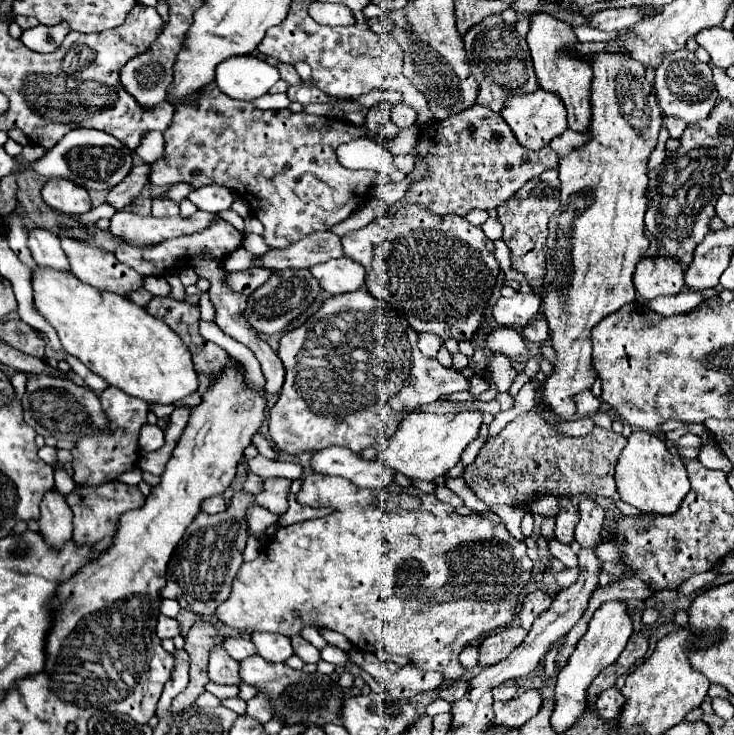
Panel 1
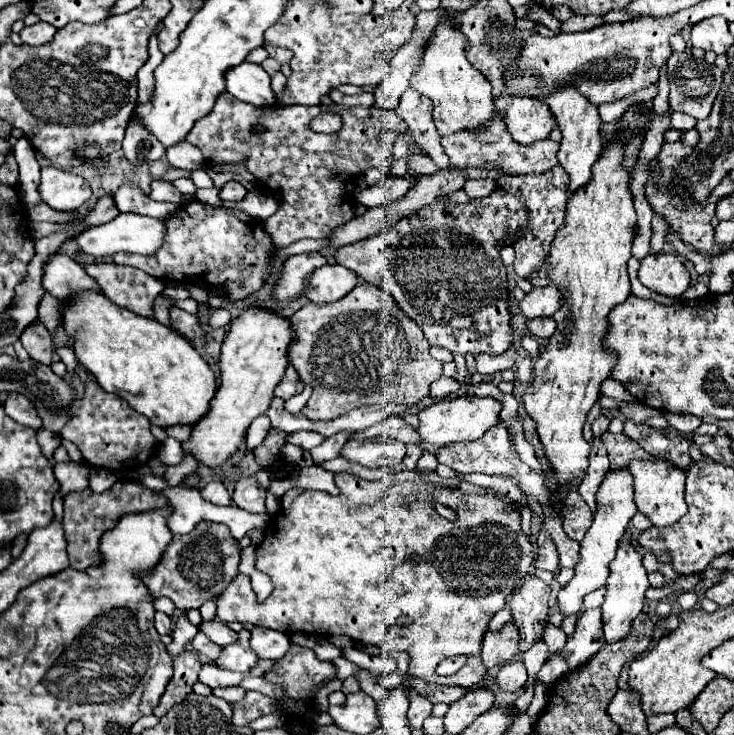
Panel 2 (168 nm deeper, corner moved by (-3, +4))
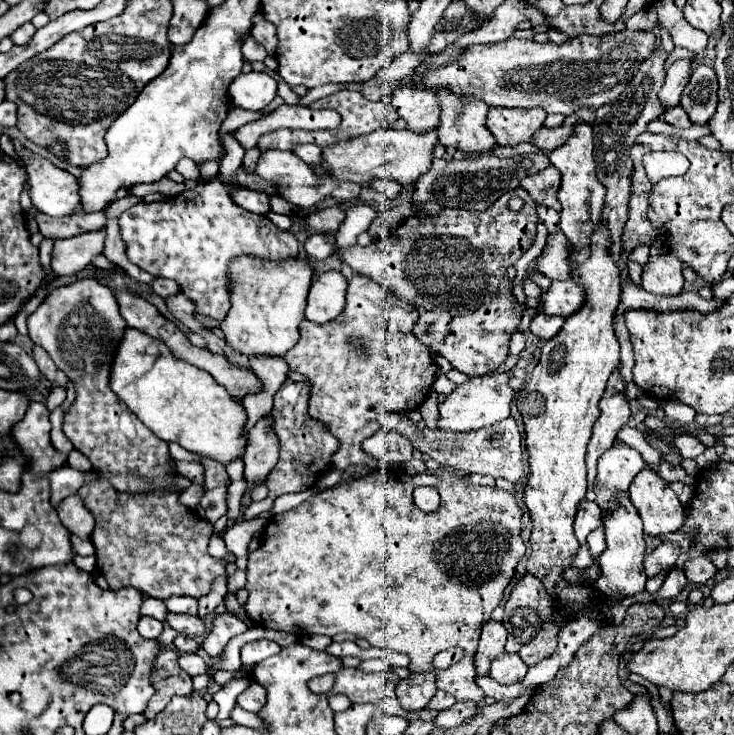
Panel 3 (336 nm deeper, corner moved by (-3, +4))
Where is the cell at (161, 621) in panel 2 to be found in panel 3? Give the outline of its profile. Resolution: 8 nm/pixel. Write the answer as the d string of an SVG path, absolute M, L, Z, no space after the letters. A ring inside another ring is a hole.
M142 617L140 623L138 623L138 633L142 637L150 637L150 639L160 637L162 629L164 629L164 623L158 621L158 619L154 619L154 617Z

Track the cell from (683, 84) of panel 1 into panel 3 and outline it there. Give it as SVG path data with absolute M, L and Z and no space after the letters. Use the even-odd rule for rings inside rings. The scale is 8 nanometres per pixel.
M694 65L688 83L684 87L680 105L696 125L706 125L716 111L718 79L712 67Z

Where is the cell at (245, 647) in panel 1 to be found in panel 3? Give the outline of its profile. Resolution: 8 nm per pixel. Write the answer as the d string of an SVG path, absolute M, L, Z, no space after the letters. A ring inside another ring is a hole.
M168 613L166 623L176 629L182 635L188 637L204 637L208 633L208 627L204 625L204 621L200 617L192 617L192 615L176 615L176 613Z

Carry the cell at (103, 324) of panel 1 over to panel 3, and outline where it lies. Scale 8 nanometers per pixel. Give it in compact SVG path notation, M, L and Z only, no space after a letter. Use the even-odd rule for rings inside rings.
M126 327L118 343L110 367L110 389L162 441L176 441L184 449L224 465L244 455L246 441L240 437L246 423L244 407L234 403L230 393L210 373L176 359L166 345L138 329Z

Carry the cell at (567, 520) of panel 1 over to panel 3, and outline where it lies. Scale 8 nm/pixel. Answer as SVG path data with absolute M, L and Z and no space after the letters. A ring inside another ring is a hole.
M580 501L578 513L574 517L574 531L580 545L586 545L586 537L600 525L600 507L594 501Z

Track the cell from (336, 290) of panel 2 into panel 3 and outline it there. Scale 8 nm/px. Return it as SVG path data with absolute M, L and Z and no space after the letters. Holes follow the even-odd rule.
M340 271L322 273L310 287L306 319L314 323L326 323L340 315L346 305L348 279Z

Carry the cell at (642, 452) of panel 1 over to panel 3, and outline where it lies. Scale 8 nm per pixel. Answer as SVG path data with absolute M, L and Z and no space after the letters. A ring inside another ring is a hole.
M644 467L630 485L630 501L644 521L644 533L664 535L682 527L686 509L670 485L650 467Z

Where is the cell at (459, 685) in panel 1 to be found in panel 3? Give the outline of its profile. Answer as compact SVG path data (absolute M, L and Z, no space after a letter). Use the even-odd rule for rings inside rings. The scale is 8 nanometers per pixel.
M436 691L436 695L432 697L432 701L428 703L430 709L436 709L436 711L442 711L442 709L448 709L456 703L456 699L450 695L450 693L444 693L444 691Z

